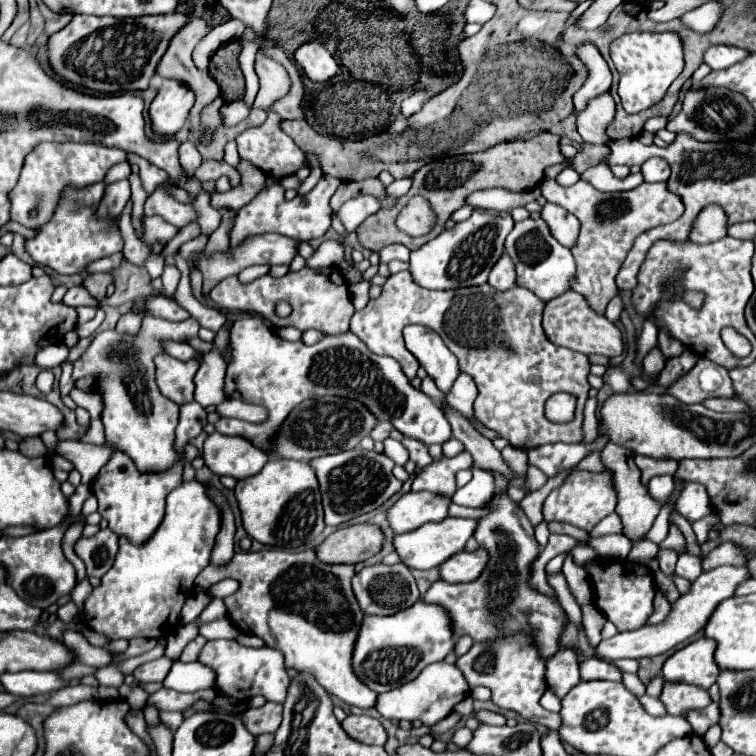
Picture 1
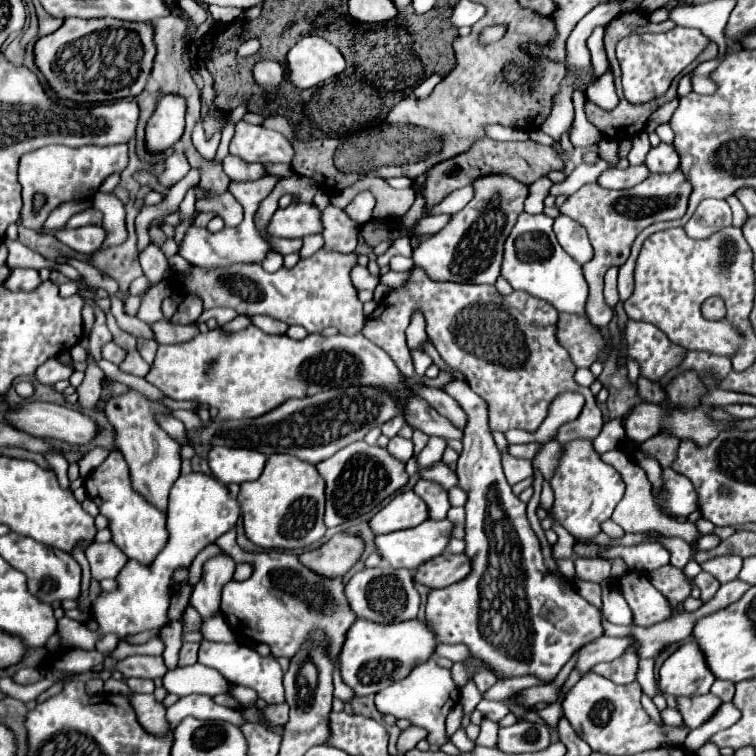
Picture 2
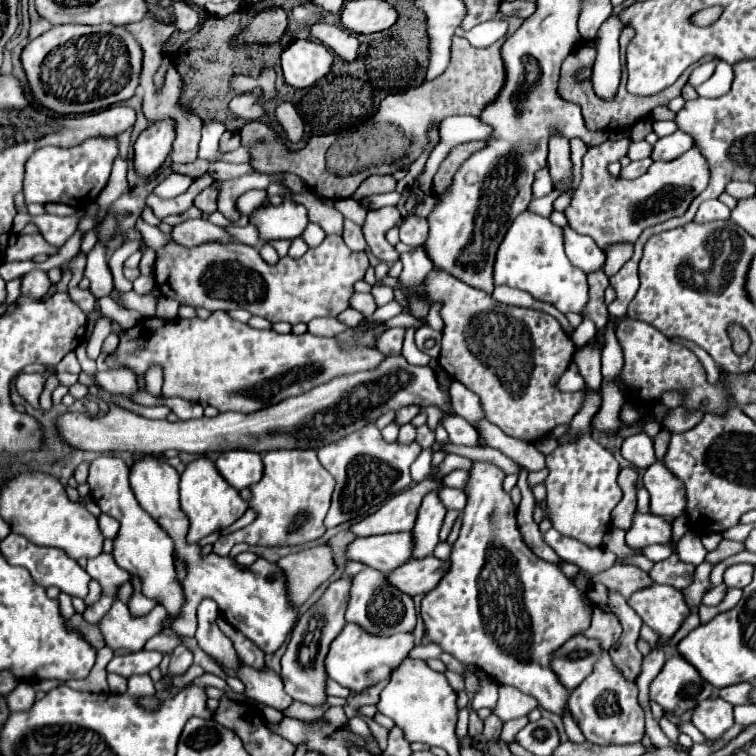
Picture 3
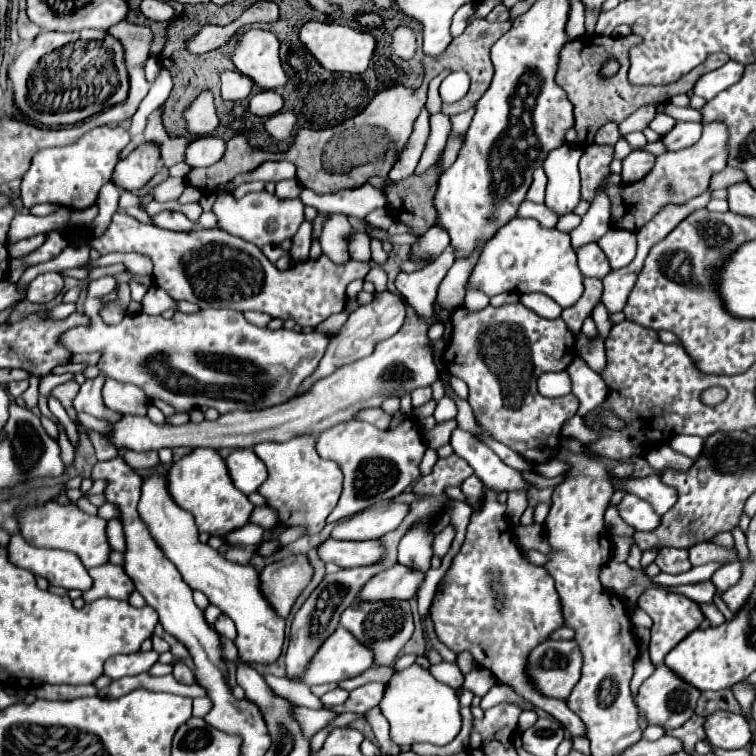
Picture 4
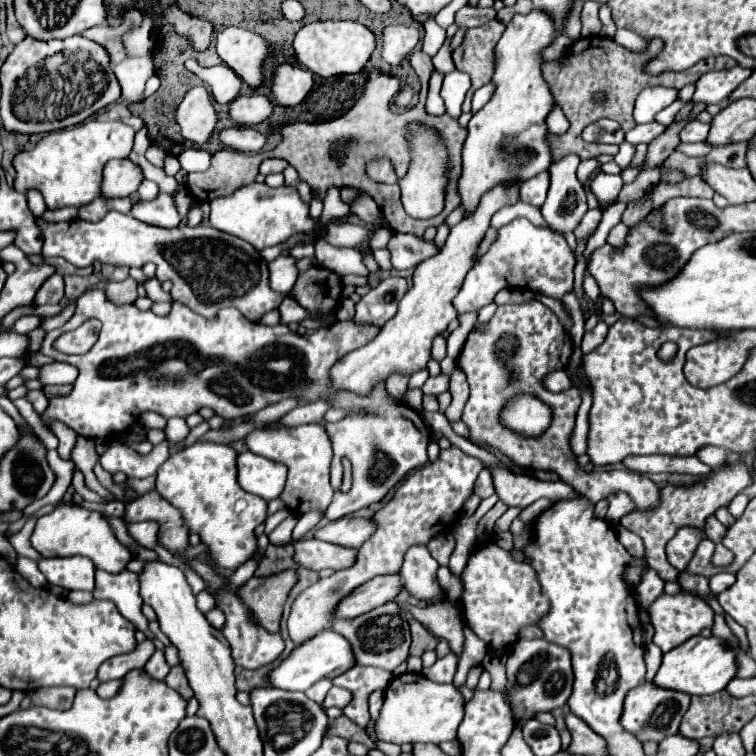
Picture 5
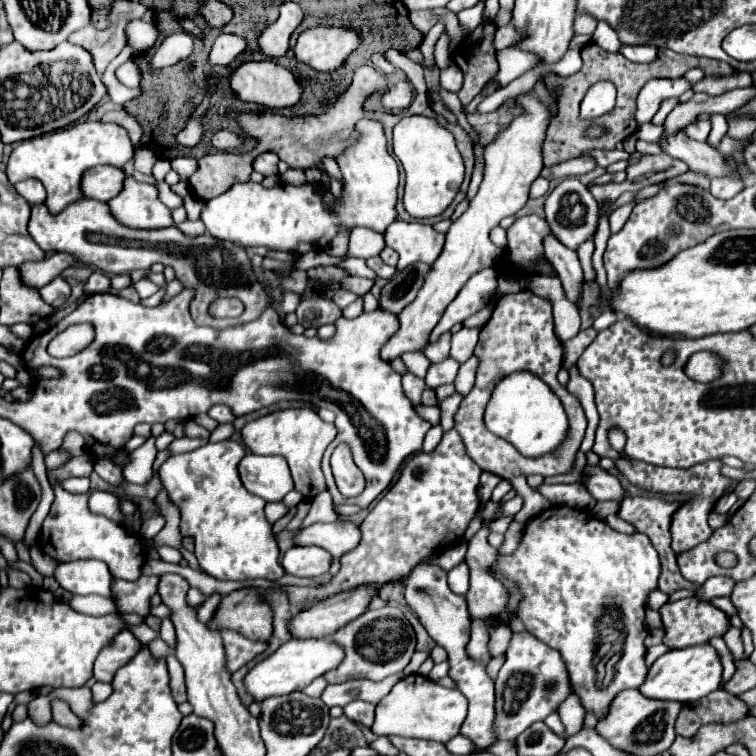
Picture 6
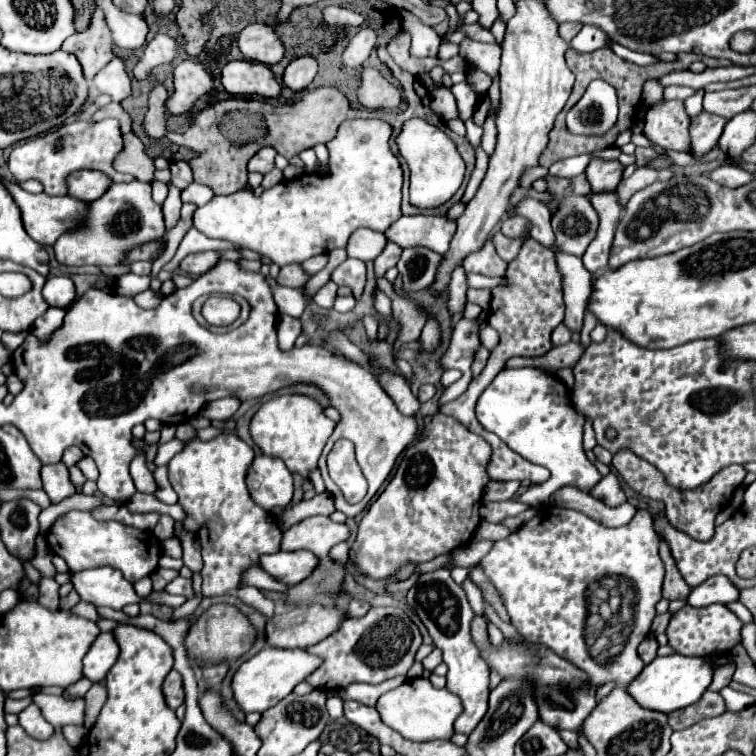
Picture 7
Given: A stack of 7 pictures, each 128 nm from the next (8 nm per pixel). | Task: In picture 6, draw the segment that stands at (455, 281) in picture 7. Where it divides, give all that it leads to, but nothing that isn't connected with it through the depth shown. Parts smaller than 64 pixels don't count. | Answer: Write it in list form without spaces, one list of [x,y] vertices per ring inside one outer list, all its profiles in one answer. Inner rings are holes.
[[[484,268],[476,274],[472,274],[468,278],[468,282],[464,284],[464,288],[458,292],[458,296],[448,304],[444,316],[440,318],[440,322],[432,330],[430,342],[436,342],[442,332],[450,330],[456,322],[464,322],[468,316],[478,312],[484,306],[484,298],[488,294],[496,294],[498,274],[500,272],[494,268]]]

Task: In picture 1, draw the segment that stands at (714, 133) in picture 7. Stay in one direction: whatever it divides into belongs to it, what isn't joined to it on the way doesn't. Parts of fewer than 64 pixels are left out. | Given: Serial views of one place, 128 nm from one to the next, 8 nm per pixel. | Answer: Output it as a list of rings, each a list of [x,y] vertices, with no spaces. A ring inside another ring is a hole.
[[[650,158],[642,164],[642,174],[646,182],[666,182],[670,176],[670,168],[666,160],[658,160],[658,158]]]

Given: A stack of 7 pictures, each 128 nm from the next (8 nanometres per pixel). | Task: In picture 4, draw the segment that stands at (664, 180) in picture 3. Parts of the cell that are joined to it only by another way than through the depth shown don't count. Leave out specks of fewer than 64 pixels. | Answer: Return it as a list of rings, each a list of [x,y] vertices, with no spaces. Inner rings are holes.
[[[724,122],[706,124],[702,138],[694,146],[678,152],[660,154],[656,158],[656,166],[646,178],[634,184],[608,188],[608,196],[612,198],[612,226],[636,232],[668,202],[682,204],[694,196],[700,196],[708,188],[710,176],[716,170],[722,170],[726,166],[726,160],[728,160],[728,126]],[[592,144],[584,148],[584,154],[580,158],[580,178],[582,178],[582,198],[590,200],[596,194],[596,188],[602,184],[602,180],[610,174],[610,162],[612,162],[612,146],[598,146]]]

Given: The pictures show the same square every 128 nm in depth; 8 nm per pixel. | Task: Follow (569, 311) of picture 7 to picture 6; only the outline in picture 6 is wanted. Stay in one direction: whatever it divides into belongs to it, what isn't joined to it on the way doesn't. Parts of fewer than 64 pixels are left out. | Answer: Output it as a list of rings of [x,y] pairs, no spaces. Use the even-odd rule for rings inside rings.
[[[548,234],[544,238],[544,256],[554,266],[566,298],[572,304],[578,304],[578,298],[582,296],[582,290],[584,290],[584,272],[582,272],[578,254],[566,248],[564,244],[560,244],[560,240],[556,240],[554,234]]]

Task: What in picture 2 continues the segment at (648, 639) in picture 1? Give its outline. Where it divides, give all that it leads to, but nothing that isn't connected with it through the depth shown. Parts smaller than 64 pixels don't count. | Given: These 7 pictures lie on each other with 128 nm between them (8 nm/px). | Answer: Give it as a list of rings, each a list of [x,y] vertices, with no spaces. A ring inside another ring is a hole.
[[[600,636],[588,644],[584,644],[578,650],[578,658],[576,658],[576,670],[580,674],[588,674],[596,664],[600,662],[610,662],[616,660],[630,644],[634,644],[638,648],[636,638],[624,636],[624,638],[610,638],[610,636]]]

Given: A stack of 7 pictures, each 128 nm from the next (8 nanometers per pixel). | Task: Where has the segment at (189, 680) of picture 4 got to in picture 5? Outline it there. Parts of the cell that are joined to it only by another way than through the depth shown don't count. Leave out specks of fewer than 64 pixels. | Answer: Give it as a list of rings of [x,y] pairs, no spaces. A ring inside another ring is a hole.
[[[172,666],[170,668],[170,674],[166,676],[164,682],[170,688],[174,688],[184,700],[190,700],[192,698],[192,688],[188,686],[188,680],[186,680],[186,674],[184,674],[184,668],[182,666]]]

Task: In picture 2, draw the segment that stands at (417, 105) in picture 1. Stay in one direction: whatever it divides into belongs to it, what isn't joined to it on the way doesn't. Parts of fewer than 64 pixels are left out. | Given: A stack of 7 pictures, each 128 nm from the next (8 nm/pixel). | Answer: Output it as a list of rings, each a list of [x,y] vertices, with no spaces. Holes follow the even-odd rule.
[[[432,74],[432,76],[428,76],[428,78],[426,78],[426,80],[424,80],[424,82],[422,82],[414,92],[412,92],[412,94],[418,96],[418,98],[420,98],[420,96],[428,96],[428,94],[432,92],[432,88],[434,88],[440,80],[442,80],[440,74]]]

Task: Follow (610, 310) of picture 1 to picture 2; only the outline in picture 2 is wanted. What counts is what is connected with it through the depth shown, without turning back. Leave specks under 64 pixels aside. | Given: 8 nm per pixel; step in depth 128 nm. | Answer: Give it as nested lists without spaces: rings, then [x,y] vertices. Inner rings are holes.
[[[612,266],[606,272],[606,284],[604,284],[604,300],[608,306],[614,306],[618,302],[618,290],[616,290],[616,278],[618,278],[618,266]]]

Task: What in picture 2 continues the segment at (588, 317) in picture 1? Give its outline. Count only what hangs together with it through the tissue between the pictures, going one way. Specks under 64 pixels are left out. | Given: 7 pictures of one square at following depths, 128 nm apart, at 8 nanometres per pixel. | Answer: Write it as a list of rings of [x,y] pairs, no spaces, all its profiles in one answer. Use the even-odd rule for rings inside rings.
[[[560,314],[558,340],[578,368],[588,368],[604,348],[600,330],[588,320],[572,314]]]

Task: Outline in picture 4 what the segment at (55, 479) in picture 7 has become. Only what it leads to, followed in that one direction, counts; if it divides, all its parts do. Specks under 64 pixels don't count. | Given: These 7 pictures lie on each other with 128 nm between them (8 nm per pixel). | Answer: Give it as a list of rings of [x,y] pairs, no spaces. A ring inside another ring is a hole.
[[[50,500],[42,506],[30,506],[20,514],[20,534],[24,536],[24,540],[28,540],[28,544],[36,548],[56,548],[74,552],[76,556],[80,556],[86,568],[94,568],[110,560],[112,548],[106,536],[106,520],[82,512],[76,504],[60,506],[56,500]]]

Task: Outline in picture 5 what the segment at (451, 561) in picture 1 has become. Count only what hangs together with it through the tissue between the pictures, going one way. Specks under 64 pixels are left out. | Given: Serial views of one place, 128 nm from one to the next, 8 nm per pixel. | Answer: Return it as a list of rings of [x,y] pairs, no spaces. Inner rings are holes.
[[[376,576],[350,592],[340,604],[336,606],[334,618],[354,618],[360,614],[370,612],[376,606],[390,602],[400,592],[400,576]]]

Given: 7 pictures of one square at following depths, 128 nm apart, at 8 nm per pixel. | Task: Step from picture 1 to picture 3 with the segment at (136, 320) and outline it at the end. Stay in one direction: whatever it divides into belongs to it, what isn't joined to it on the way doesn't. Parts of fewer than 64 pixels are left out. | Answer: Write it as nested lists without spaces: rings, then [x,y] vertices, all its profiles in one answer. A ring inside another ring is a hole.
[[[152,366],[148,372],[146,372],[146,390],[152,394],[152,396],[158,396],[162,398],[162,372],[158,366]]]

